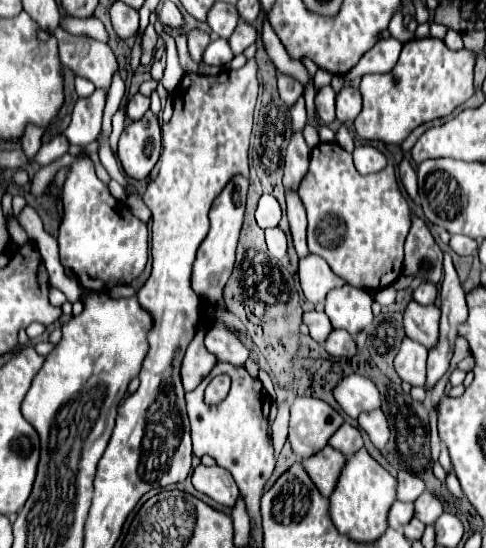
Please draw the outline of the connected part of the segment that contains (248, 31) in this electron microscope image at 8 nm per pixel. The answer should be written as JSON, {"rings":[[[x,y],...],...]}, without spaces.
{"rings":[[[239,21],[237,29],[233,31],[233,35],[227,39],[229,47],[233,51],[233,55],[243,53],[251,43],[257,41],[257,29],[253,25],[245,25],[245,21]]]}

